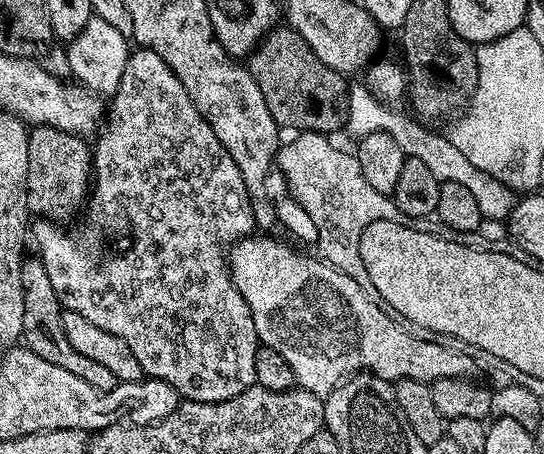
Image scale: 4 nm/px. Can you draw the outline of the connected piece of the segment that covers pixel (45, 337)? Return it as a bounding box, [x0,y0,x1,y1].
[21,256,118,391]

